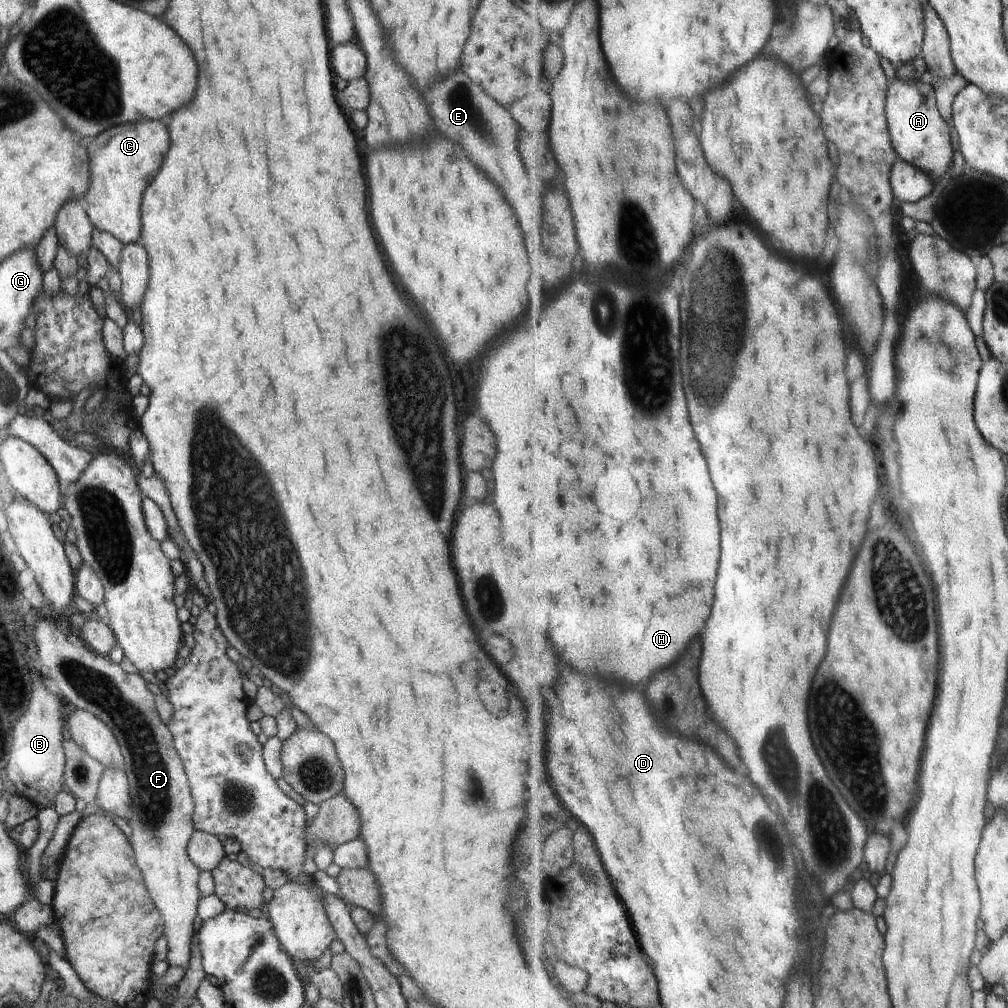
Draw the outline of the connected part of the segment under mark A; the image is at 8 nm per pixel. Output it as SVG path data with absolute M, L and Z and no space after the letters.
M896 78L888 90L888 120L892 140L900 158L930 174L938 182L950 164L954 166L954 142L950 126L938 110L936 92L930 79L914 84Z

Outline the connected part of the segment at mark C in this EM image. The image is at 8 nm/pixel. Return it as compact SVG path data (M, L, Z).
M131 122L114 125L97 134L87 146L92 182L82 202L90 222L122 244L138 243L142 234L142 194L156 176L168 152L168 130L162 122Z

